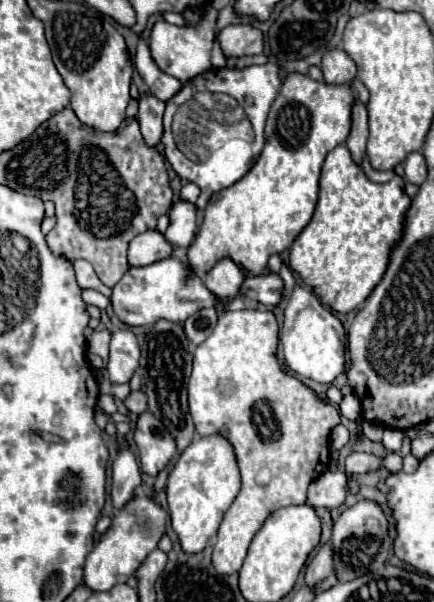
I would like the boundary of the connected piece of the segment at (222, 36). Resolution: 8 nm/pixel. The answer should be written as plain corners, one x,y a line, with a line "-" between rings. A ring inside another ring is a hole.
244,24
226,26
218,34
218,42
220,42
220,48
226,58
242,58
242,56
252,56
252,54
262,54
262,50
264,50
262,32
252,26
244,26

